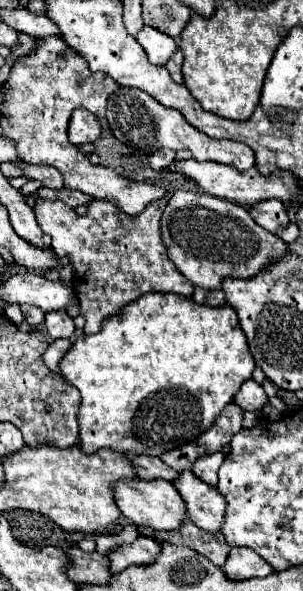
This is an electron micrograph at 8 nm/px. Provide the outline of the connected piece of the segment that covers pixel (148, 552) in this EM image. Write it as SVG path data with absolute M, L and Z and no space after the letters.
M137 537L131 545L123 545L109 553L113 573L127 569L129 565L151 565L161 553L161 543L151 537Z

